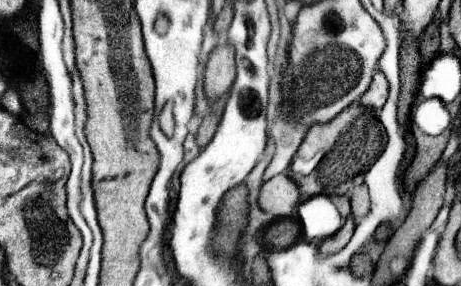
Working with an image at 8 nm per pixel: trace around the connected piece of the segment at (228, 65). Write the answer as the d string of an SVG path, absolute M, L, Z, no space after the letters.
M227 42L223 46L217 46L207 62L205 68L205 92L211 100L217 100L235 82L235 48Z

